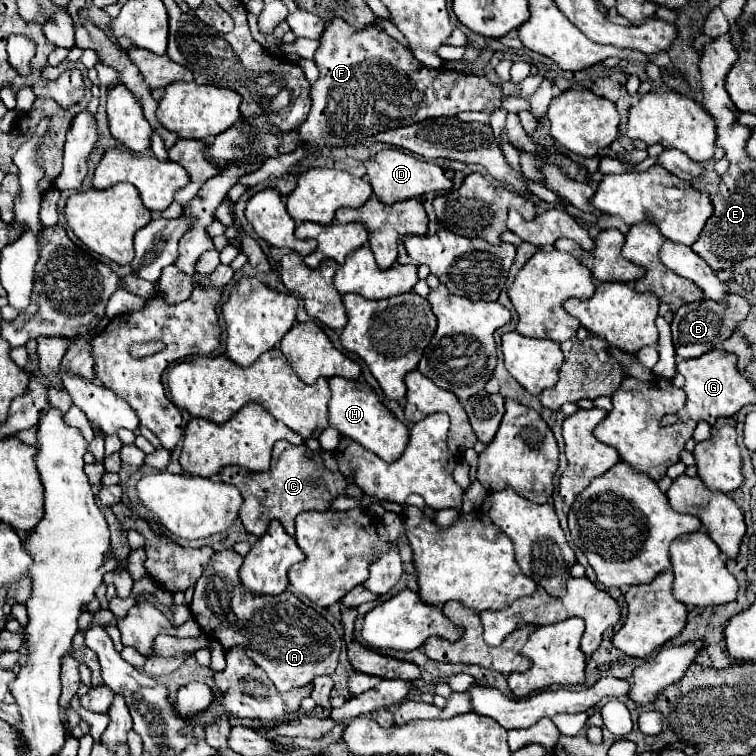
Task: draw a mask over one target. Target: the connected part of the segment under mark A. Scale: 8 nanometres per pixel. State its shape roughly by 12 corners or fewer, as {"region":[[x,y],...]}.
{"region":[[215,552],[189,608],[279,692],[333,674],[337,630],[289,590],[255,596]]}

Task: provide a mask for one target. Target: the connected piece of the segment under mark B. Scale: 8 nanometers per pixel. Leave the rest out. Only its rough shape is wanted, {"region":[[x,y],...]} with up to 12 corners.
{"region":[[729,294],[681,306],[671,322],[679,358],[719,348],[751,304]]}

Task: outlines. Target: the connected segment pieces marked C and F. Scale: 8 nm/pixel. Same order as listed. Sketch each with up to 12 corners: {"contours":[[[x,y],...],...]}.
{"contours":[[[281,440],[267,472],[225,466],[239,518],[257,538],[271,520],[323,512],[347,480],[305,444]],[[327,22],[299,142],[357,146],[501,108],[485,76],[431,70],[377,28]]]}

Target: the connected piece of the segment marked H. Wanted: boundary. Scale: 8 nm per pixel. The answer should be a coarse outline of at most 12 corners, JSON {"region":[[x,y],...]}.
{"region":[[331,378],[329,424],[385,462],[409,430],[365,380]]}

